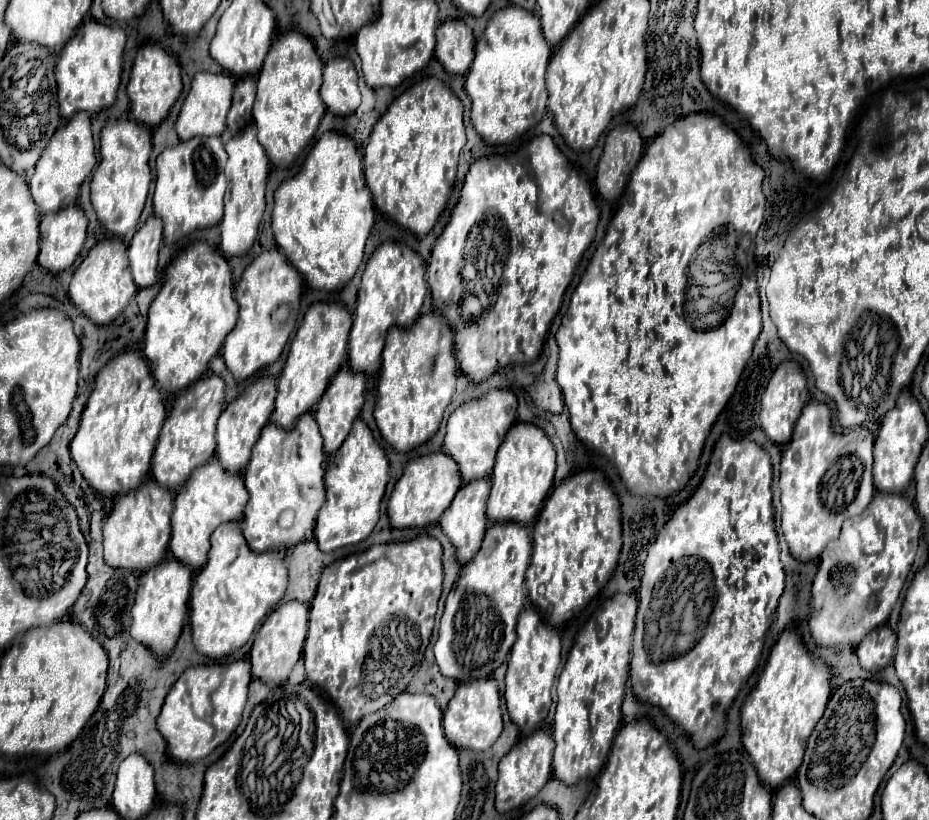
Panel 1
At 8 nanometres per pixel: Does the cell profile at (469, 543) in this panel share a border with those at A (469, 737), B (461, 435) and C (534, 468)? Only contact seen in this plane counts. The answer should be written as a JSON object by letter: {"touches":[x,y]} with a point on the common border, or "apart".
{"A":"apart","B":{"touches":[475,479]},"C":{"touches":[487,500]}}

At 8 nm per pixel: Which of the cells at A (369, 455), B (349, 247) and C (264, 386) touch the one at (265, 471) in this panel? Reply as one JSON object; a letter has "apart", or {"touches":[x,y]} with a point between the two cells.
{"A":{"touches":[325,497]},"B":"apart","C":{"touches":[254,446]}}

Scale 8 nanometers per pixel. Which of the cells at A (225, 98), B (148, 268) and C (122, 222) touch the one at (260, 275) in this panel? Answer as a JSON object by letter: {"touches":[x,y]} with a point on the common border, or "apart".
{"A":"apart","B":"apart","C":"apart"}

